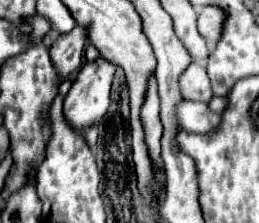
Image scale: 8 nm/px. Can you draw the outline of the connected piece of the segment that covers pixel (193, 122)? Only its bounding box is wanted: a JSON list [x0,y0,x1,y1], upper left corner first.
[175,99,221,133]

